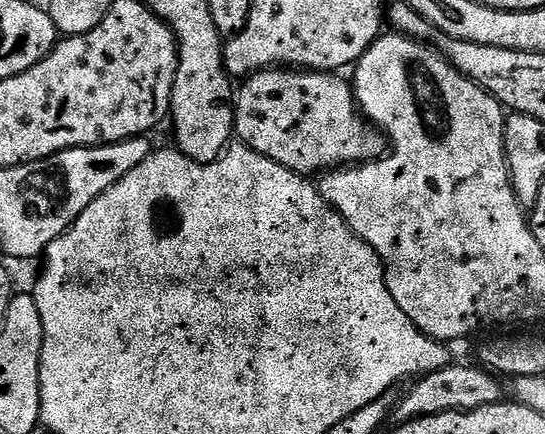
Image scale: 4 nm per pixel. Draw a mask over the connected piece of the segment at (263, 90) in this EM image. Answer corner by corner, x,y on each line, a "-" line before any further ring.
268,69
254,72
240,91
238,88
233,99
235,135
238,142
269,157
269,161
277,161
277,165
285,165
285,169
296,171
304,177
315,177
328,169
369,163
372,159
380,158
389,147
384,132
368,122
360,111
352,84
339,78
343,77
335,73
306,69

